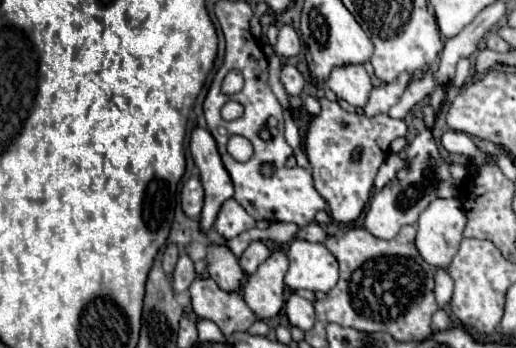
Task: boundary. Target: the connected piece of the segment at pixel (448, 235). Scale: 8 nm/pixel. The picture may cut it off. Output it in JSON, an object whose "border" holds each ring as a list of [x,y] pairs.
{"border":[[[436,199],[418,219],[416,247],[426,263],[448,269],[466,227],[466,215],[458,199]]]}

